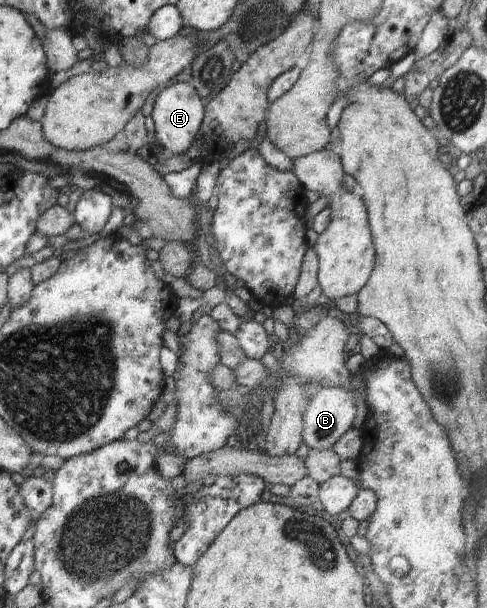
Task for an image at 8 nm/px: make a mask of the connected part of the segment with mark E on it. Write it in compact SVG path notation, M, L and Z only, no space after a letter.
M191 83L167 84L155 98L151 116L155 124L155 142L163 149L165 155L184 154L197 138L202 126L205 106L201 96Z

